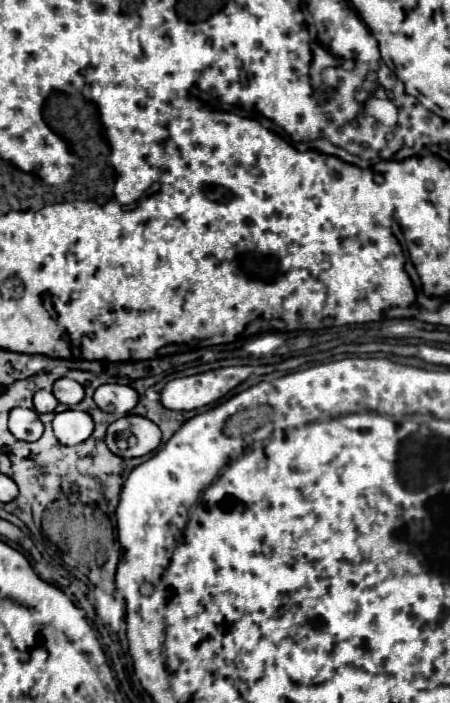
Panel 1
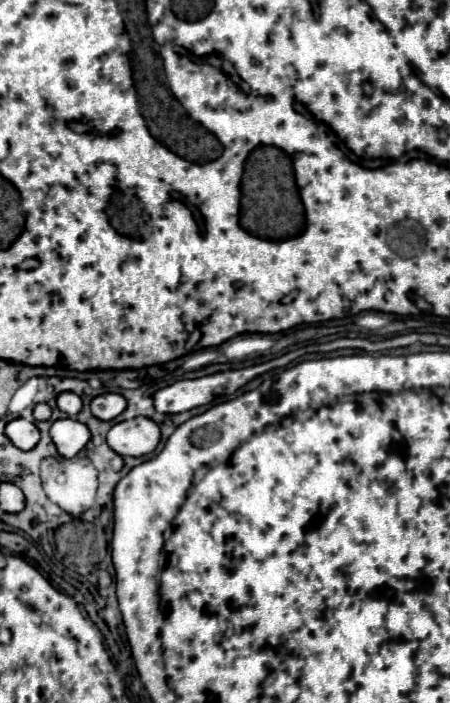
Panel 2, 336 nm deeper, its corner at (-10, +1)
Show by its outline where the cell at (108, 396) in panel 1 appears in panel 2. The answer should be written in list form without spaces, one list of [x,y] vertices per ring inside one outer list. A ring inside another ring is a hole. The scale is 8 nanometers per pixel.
[[[104,393],[104,395],[98,395],[92,399],[90,409],[92,409],[94,417],[110,421],[110,419],[118,417],[126,409],[126,405],[128,403],[120,393]]]

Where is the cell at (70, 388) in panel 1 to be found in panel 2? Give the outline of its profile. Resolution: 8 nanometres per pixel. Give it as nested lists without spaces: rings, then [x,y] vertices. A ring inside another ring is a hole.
[[[64,391],[58,395],[58,409],[68,413],[70,417],[76,417],[82,409],[82,399],[72,391]]]

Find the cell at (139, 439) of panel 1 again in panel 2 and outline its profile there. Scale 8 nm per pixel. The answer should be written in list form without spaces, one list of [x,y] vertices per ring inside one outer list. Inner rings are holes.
[[[134,417],[116,423],[108,431],[108,445],[122,457],[142,457],[152,453],[160,443],[160,427],[148,417]]]

